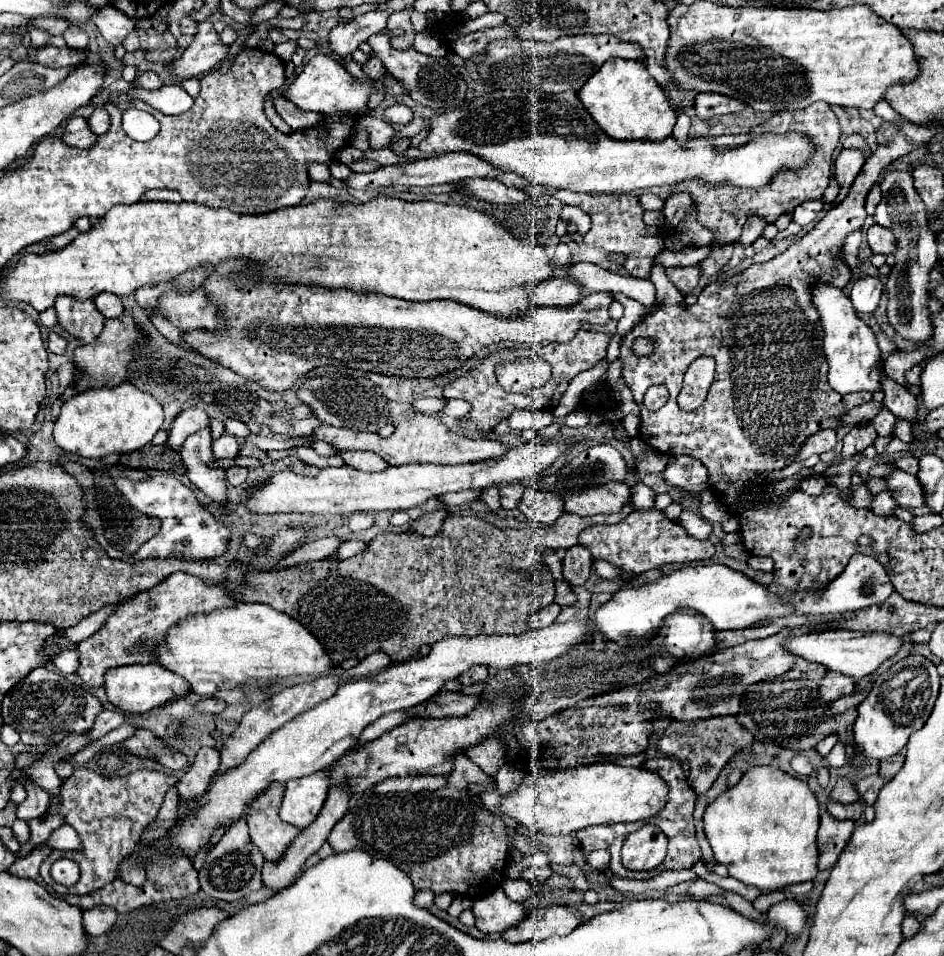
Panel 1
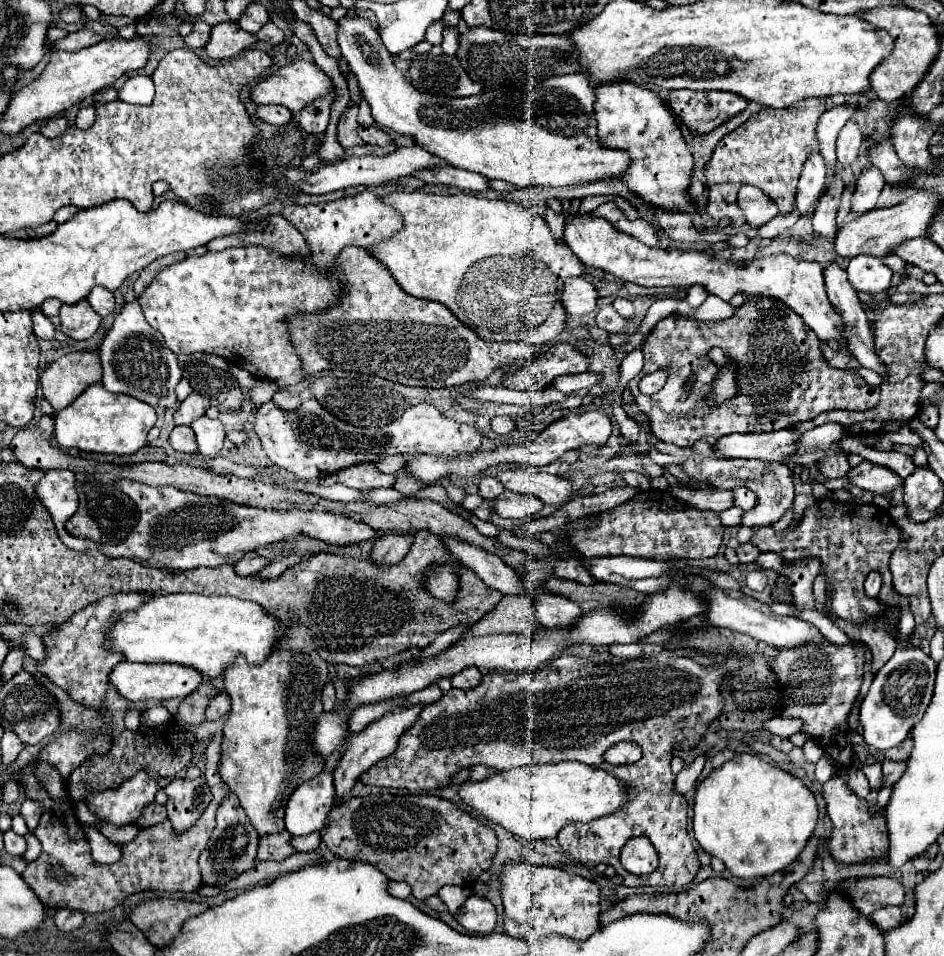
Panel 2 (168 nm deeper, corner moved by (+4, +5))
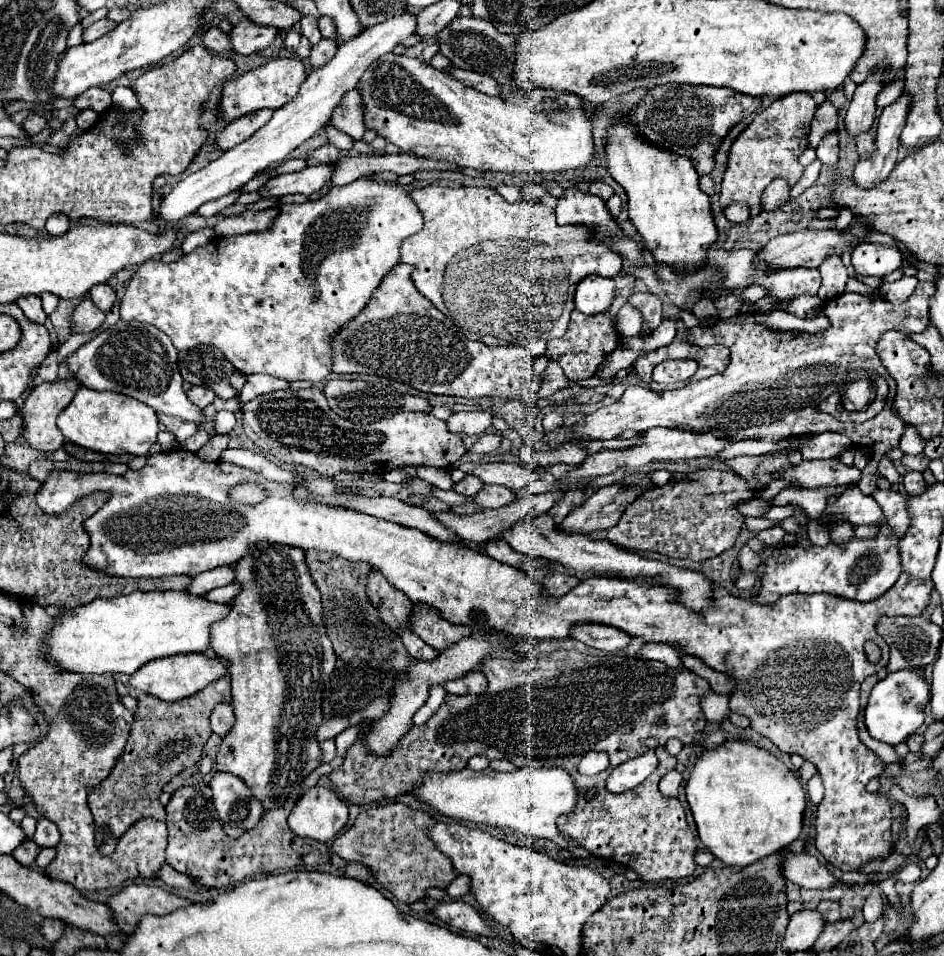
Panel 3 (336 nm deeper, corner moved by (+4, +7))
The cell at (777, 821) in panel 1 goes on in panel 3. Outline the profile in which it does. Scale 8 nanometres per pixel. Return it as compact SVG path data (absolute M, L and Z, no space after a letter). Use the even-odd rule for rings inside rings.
M727 740L713 750L703 750L691 776L685 784L685 798L697 822L699 838L705 848L717 856L723 864L745 868L797 840L803 828L803 810L805 810L805 792L797 776L771 752L755 746L749 740Z

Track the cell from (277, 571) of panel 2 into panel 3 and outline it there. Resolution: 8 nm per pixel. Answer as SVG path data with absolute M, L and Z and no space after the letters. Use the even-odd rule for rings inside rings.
M233 582L233 584L227 584L227 586L223 586L223 588L217 588L217 590L207 592L203 598L205 598L205 600L211 600L211 602L231 602L231 600L237 596L239 590L241 590L241 586Z

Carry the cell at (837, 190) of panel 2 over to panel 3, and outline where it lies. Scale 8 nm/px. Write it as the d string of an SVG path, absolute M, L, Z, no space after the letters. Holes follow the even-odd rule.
M831 132L821 140L821 144L817 146L817 158L823 164L835 164L839 160L839 136L837 136L837 132Z

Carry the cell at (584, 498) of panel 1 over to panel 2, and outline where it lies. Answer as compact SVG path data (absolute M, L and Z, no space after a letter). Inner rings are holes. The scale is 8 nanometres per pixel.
M525 468L499 472L497 478L507 490L523 492L541 498L547 506L563 506L577 498L573 482L565 476L553 476L547 472L529 472Z

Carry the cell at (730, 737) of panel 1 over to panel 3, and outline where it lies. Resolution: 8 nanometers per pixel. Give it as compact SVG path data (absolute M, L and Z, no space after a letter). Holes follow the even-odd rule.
M671 770L669 774L665 774L659 782L659 790L661 794L665 794L665 798L675 798L679 792L679 786L683 782L683 776L679 776L677 770Z

